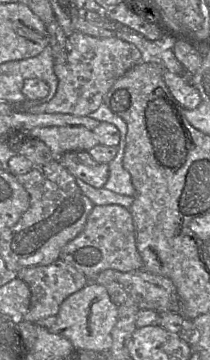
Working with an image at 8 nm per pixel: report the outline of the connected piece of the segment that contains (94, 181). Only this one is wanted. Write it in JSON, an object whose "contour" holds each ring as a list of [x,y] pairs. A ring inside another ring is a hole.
{"contour":[[[88,151],[64,153],[58,160],[75,178],[94,188],[102,188],[109,177],[109,165],[96,162]]]}

